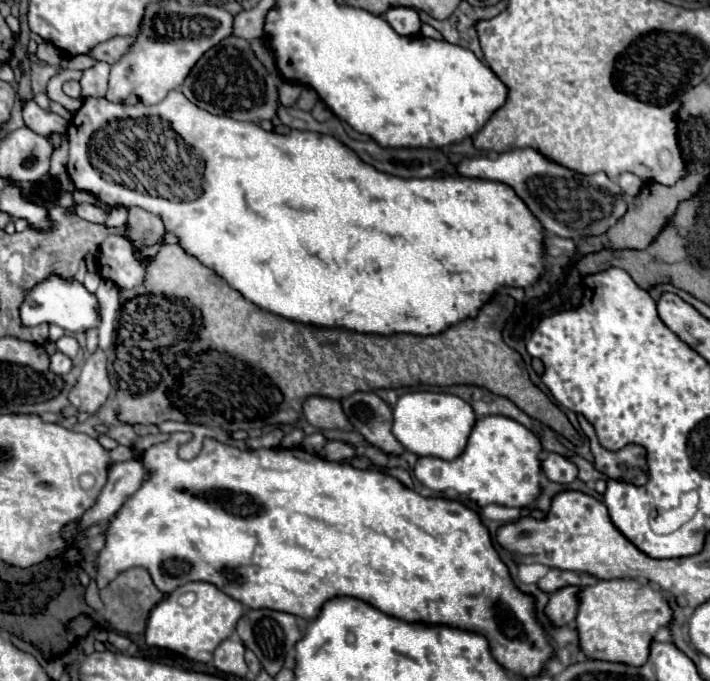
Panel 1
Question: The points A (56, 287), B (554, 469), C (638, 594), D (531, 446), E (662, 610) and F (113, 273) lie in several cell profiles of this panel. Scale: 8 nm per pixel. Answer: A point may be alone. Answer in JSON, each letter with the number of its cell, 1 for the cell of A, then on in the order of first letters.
{"A":1,"B":2,"C":3,"D":4,"E":3,"F":5}

